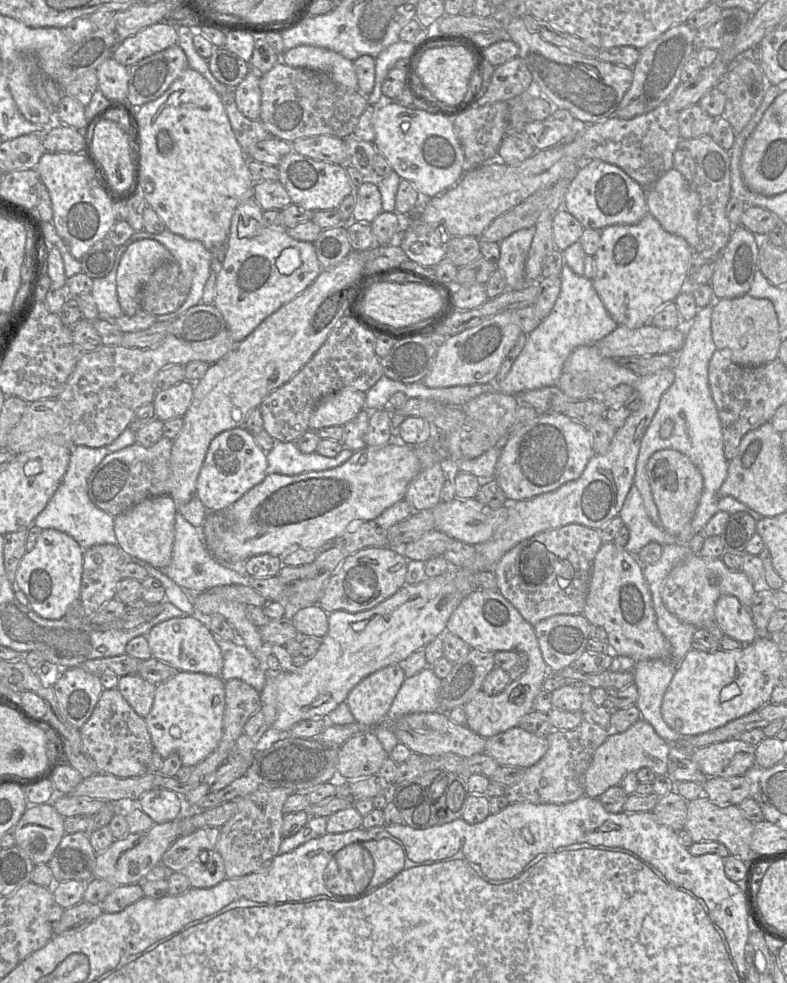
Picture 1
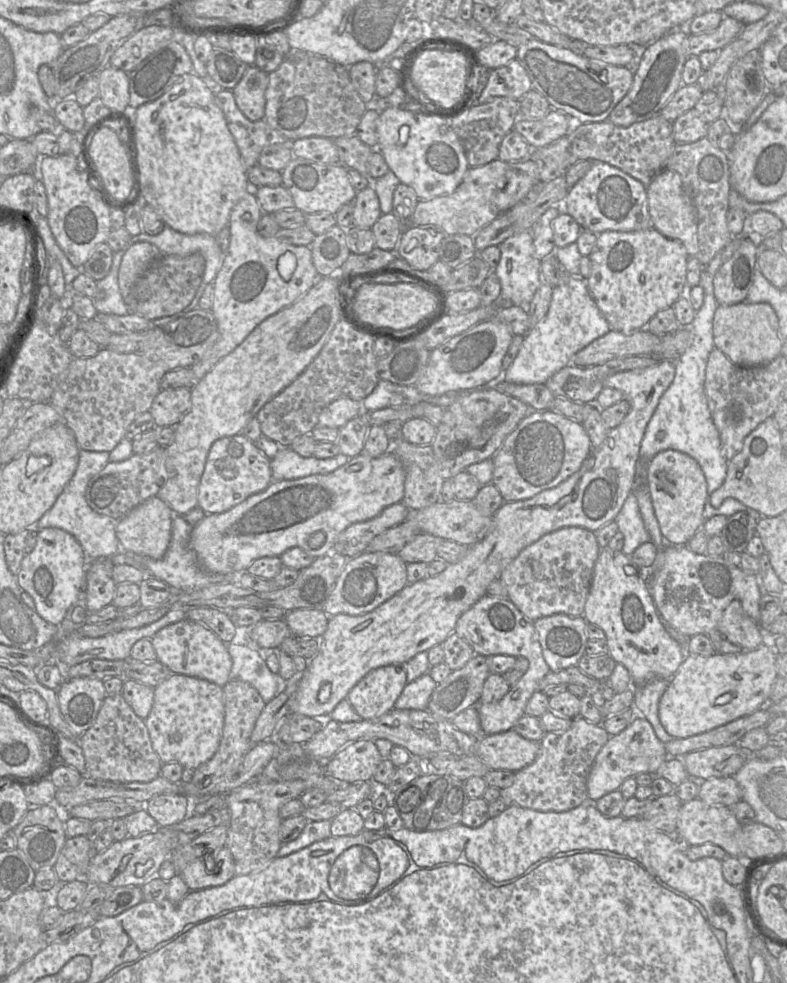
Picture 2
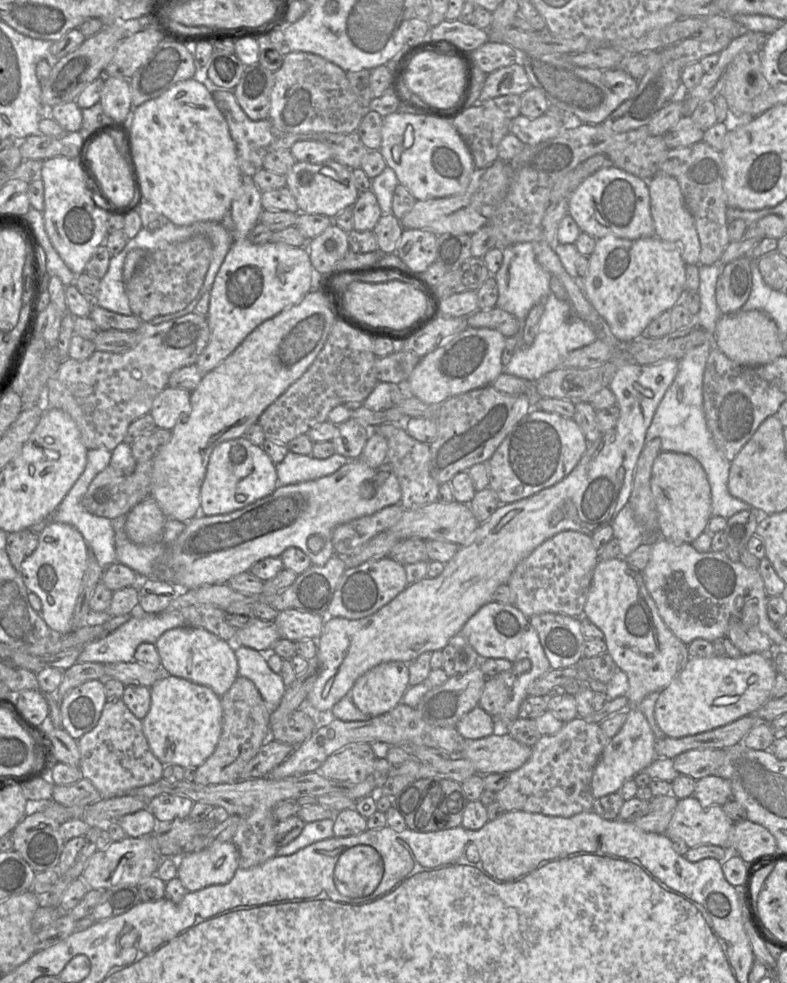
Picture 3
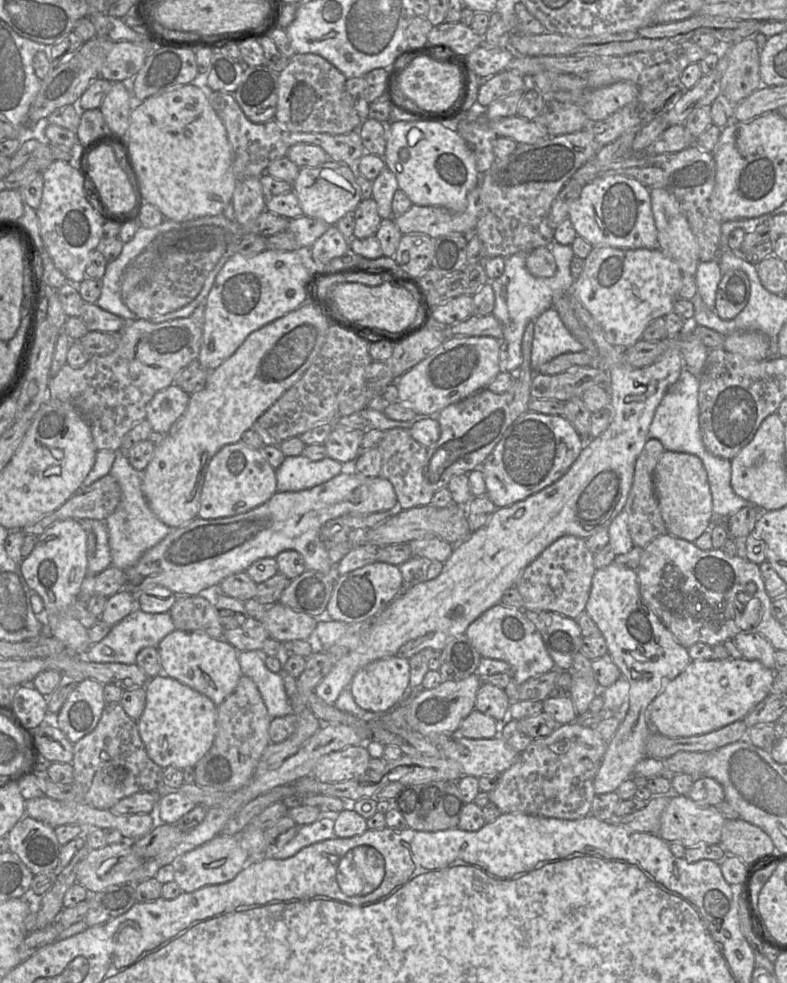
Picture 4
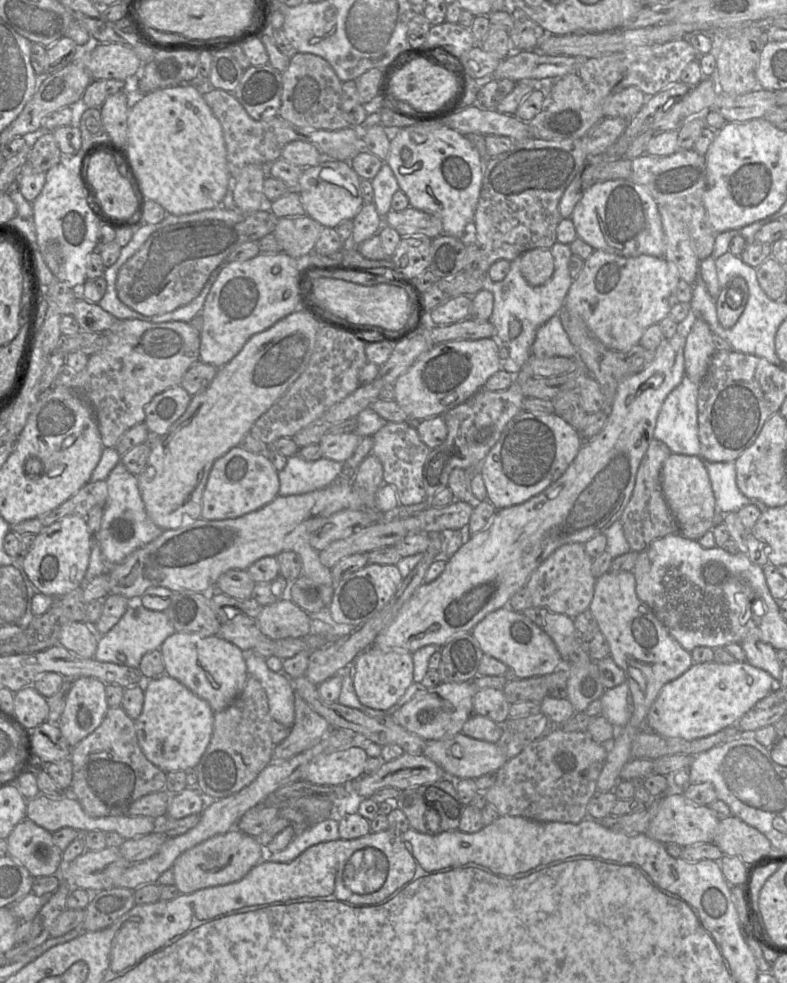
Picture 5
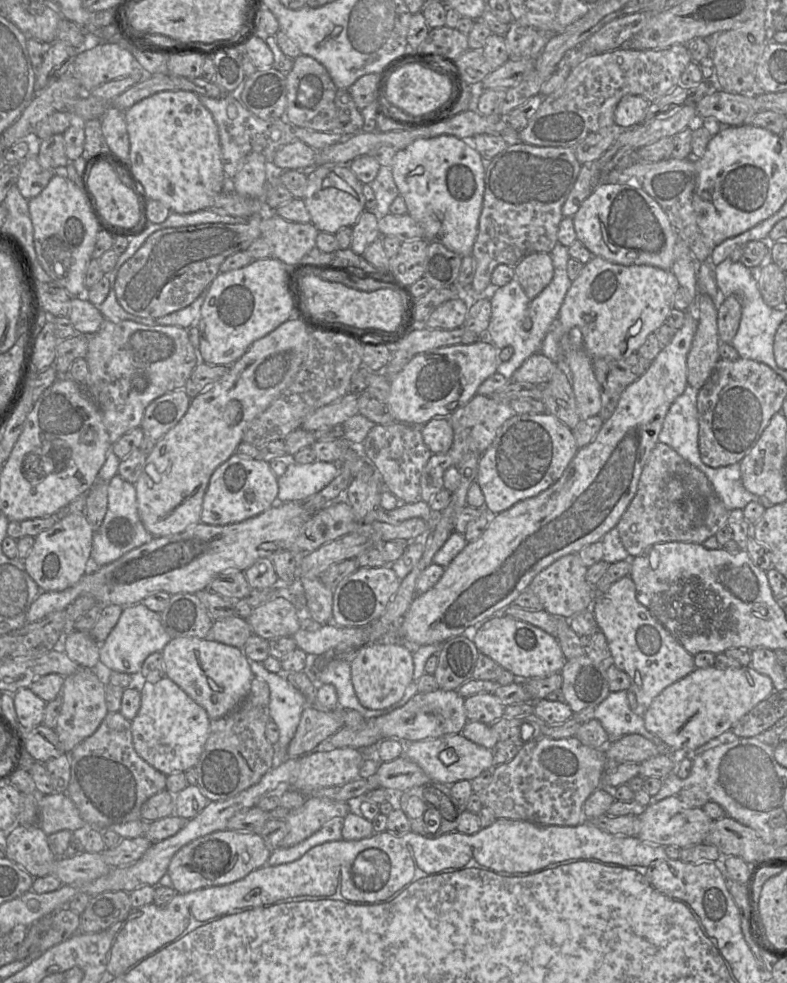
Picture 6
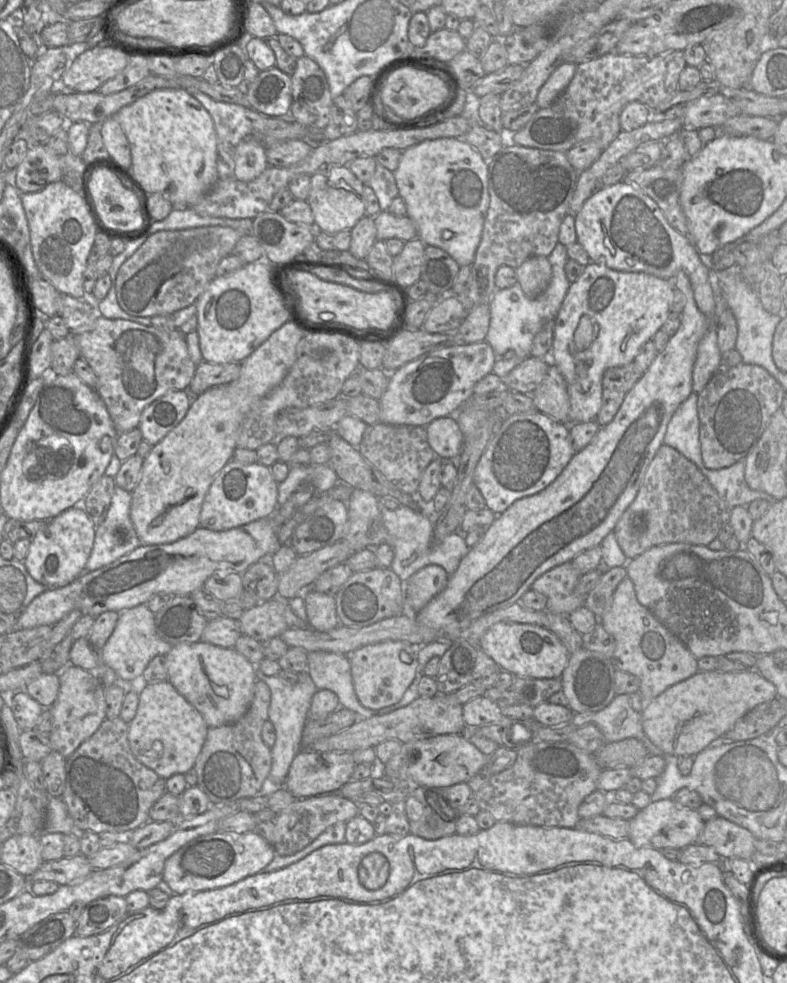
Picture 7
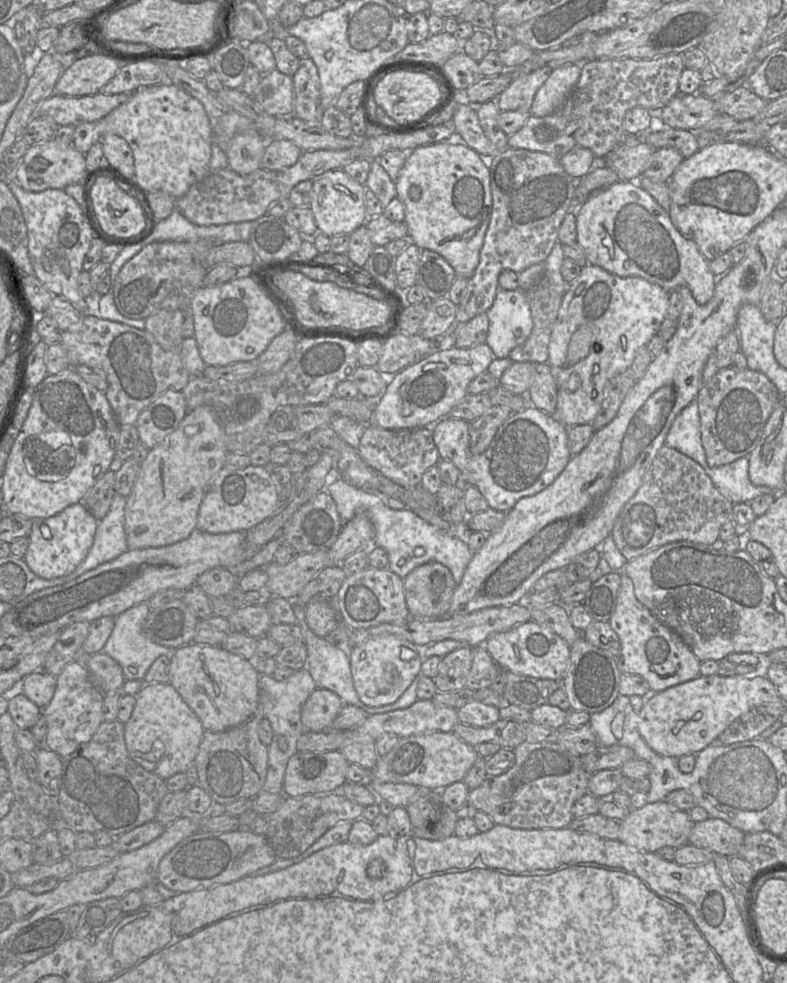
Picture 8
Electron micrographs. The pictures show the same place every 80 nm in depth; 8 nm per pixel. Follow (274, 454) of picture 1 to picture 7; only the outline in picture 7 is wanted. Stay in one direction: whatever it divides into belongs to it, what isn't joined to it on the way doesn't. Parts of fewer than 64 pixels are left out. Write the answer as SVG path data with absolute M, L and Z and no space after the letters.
M329 463L310 464L306 467L290 467L287 478L278 483L278 506L284 504L291 494L304 482L310 482L316 489L316 495L329 494L346 504L353 487L339 481L335 470Z

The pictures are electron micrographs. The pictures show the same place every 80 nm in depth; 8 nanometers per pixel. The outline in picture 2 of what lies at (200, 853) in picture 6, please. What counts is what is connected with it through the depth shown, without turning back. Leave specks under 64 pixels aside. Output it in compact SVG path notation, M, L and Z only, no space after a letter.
M223 846L189 863L180 875L191 891L221 886L235 876L234 859Z

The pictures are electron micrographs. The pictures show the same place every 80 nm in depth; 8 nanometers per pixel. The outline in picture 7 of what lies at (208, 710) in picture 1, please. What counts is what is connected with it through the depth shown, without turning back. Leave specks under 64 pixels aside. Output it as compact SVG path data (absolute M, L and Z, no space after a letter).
M168 680L142 683L137 685L137 690L139 704L136 715L128 727L128 741L133 755L139 762L165 780L174 774L185 775L195 765L209 727L200 712Z

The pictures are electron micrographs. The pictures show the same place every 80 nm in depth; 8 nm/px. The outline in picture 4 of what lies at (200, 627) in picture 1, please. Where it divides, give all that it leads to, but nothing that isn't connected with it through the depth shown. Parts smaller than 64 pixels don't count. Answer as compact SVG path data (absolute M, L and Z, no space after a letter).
M175 629L157 646L161 672L207 696L219 706L236 688L241 672L238 651L225 639L215 639L203 632Z

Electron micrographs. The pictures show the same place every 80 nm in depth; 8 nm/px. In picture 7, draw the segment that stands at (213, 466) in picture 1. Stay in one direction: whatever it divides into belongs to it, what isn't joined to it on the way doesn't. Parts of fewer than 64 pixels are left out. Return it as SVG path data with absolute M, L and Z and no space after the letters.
M231 459L216 474L202 504L200 526L214 531L229 530L274 514L278 508L278 482L270 467L257 462L243 464Z

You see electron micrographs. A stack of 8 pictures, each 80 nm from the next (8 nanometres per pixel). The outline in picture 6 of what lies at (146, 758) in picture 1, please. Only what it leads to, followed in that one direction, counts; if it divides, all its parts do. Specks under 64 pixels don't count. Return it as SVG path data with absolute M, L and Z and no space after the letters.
M120 711L108 712L97 730L70 753L70 780L66 794L91 828L105 829L141 819L143 803L166 789L166 775L153 768L135 751L131 721Z

